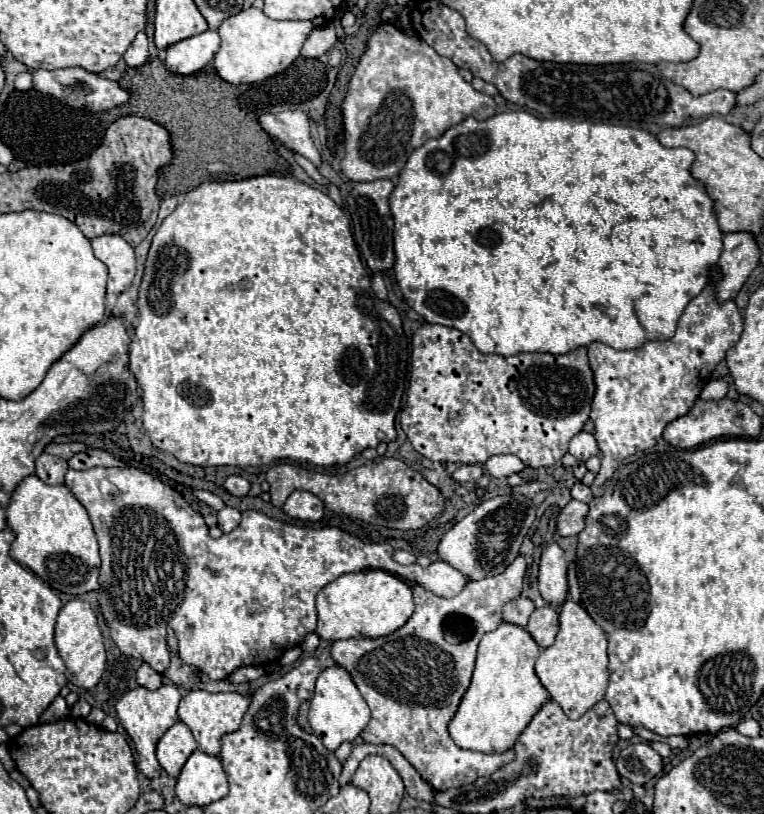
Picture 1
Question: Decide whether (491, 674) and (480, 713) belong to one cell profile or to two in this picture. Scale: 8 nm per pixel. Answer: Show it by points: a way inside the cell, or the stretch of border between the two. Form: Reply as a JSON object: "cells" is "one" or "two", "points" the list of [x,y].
{"cells":"one","points":[[481,705]]}

